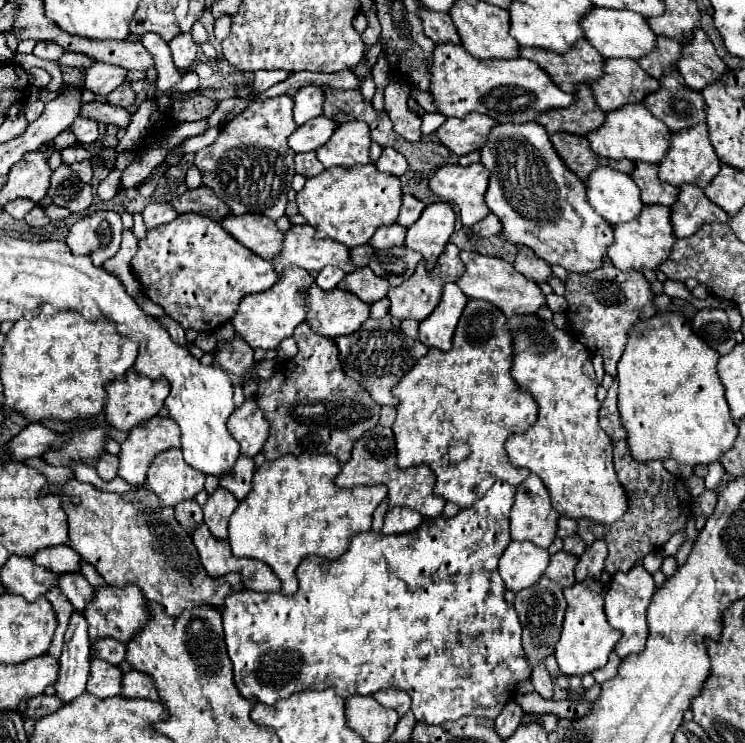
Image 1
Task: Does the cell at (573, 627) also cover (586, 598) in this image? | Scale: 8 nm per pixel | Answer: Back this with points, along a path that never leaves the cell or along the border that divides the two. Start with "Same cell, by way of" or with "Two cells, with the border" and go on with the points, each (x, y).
Same cell, by way of (574, 624)

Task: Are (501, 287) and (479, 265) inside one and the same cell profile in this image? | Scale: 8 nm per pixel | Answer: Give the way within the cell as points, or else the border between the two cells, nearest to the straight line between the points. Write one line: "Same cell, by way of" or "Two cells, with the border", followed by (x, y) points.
Same cell, by way of (491, 275)

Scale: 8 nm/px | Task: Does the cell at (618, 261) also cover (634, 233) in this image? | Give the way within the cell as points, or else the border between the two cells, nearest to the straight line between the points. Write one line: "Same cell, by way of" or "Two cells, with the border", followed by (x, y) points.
Same cell, by way of (622, 245)

